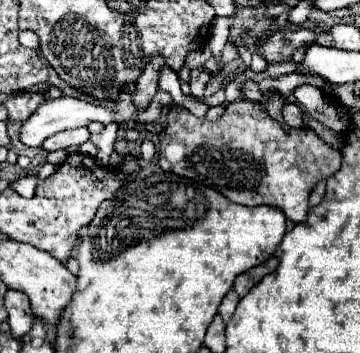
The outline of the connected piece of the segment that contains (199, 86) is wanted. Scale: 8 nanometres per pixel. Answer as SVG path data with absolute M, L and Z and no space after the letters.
M197 69L191 75L193 75L193 79L191 79L191 93L193 93L193 97L203 99L203 91L205 91L205 87L209 83L209 73L205 73L203 69Z

